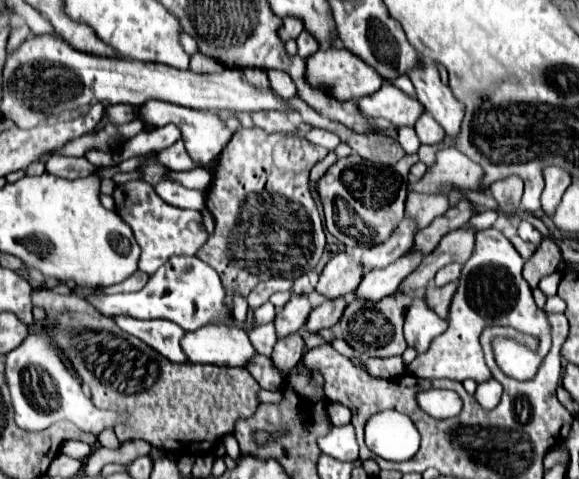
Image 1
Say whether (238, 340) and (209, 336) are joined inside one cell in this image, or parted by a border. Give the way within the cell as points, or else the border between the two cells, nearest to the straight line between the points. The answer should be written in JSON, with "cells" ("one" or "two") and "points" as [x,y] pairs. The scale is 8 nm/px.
{"cells":"one","points":[[232,345]]}

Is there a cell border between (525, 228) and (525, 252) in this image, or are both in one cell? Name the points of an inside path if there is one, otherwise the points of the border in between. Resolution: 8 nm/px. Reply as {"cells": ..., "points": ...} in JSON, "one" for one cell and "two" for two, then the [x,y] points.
{"cells":"two","points":[[517,234],[524,241],[531,243],[533,246],[537,246]]}

